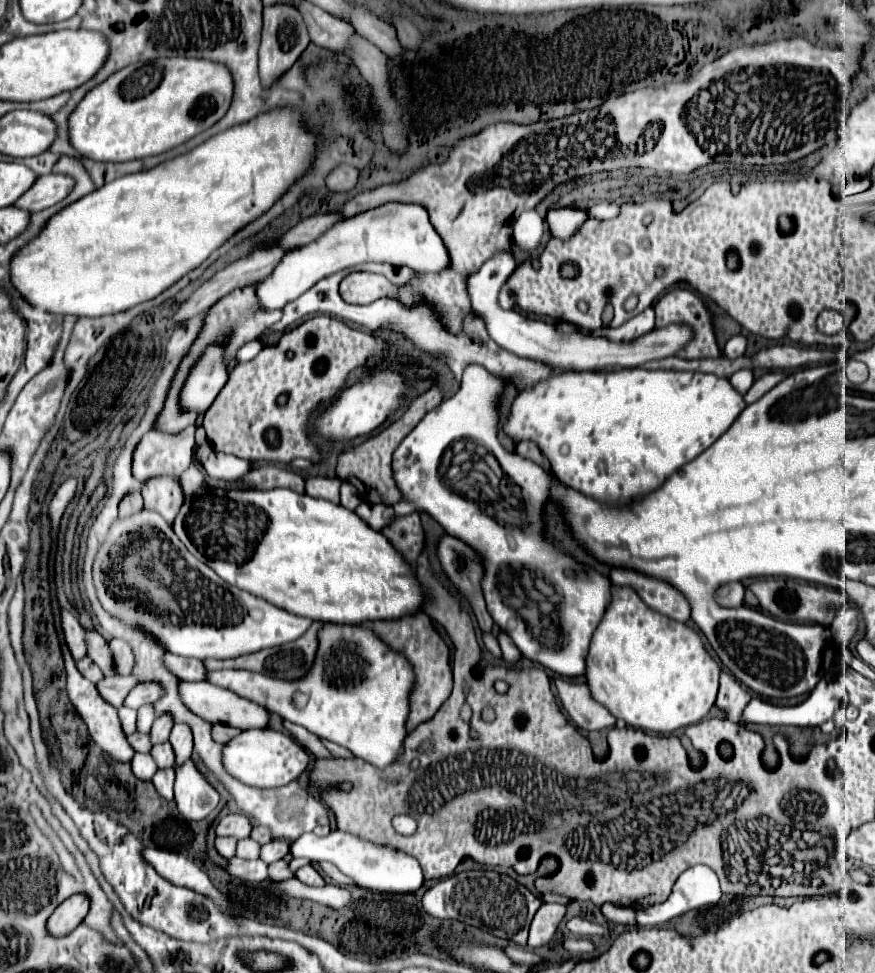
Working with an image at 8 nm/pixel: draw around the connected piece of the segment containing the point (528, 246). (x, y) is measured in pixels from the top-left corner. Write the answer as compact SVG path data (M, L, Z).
M524 211L513 225L513 239L526 253L540 247L544 237L544 219L536 211Z

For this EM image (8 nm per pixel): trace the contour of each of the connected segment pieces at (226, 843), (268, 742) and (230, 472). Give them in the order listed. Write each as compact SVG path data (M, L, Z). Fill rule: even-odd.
M216 837L214 844L218 853L229 859L236 854L237 841L236 837Z
M246 729L224 747L224 767L228 773L252 787L288 785L306 771L308 761L308 751L294 737L274 729Z
M212 451L210 457L204 461L204 469L206 469L208 477L212 477L216 481L236 481L246 471L250 471L250 467L252 467L250 461L238 459L234 455L216 453L216 451Z

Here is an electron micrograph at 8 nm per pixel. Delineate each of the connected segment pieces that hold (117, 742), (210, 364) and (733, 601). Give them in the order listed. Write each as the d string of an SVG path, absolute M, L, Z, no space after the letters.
M64 649L64 661L66 661L66 675L68 675L68 697L72 701L72 705L78 709L78 713L82 715L82 719L86 721L88 729L90 729L90 735L92 739L98 743L100 749L104 749L110 757L118 759L118 761L130 761L132 755L134 755L134 749L132 745L128 743L124 731L122 731L122 725L120 725L120 717L118 717L118 709L114 709L108 701L102 699L102 695L98 693L96 685L90 683L78 669L76 669L76 663L70 655L68 649Z
M220 343L210 345L204 353L204 357L194 365L184 389L182 389L182 407L194 409L196 413L204 413L220 389L224 387L228 379L226 365L222 363L224 347Z
M726 583L718 587L716 601L722 607L740 607L744 605L744 587L742 583Z

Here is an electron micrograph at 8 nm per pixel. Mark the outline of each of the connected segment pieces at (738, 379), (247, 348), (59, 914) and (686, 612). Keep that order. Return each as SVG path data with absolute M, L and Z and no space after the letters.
M742 369L742 371L732 373L732 375L728 377L728 381L730 381L730 385L734 385L734 389L738 389L738 391L744 395L744 393L752 387L752 383L754 383L754 375L752 375L752 371Z
M250 341L250 343L246 343L246 345L238 351L236 361L240 361L240 363L250 361L250 359L254 359L254 357L260 353L260 349L262 349L262 343L260 343L260 341Z
M76 893L68 897L64 903L56 907L52 917L48 919L48 931L54 937L68 935L74 927L78 927L90 909L90 897L86 893Z
M650 577L646 579L646 599L642 599L648 607L656 609L658 613L672 617L676 621L686 623L690 619L690 603L682 593L678 593L672 585Z

